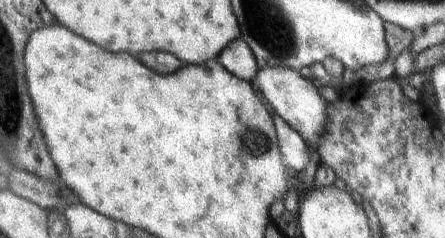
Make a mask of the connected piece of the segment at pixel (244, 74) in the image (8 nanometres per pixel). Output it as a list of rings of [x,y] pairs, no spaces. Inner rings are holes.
[[[238,37],[216,57],[216,60],[226,69],[240,80],[255,85],[253,81],[259,66],[255,61],[253,52],[250,47]]]

